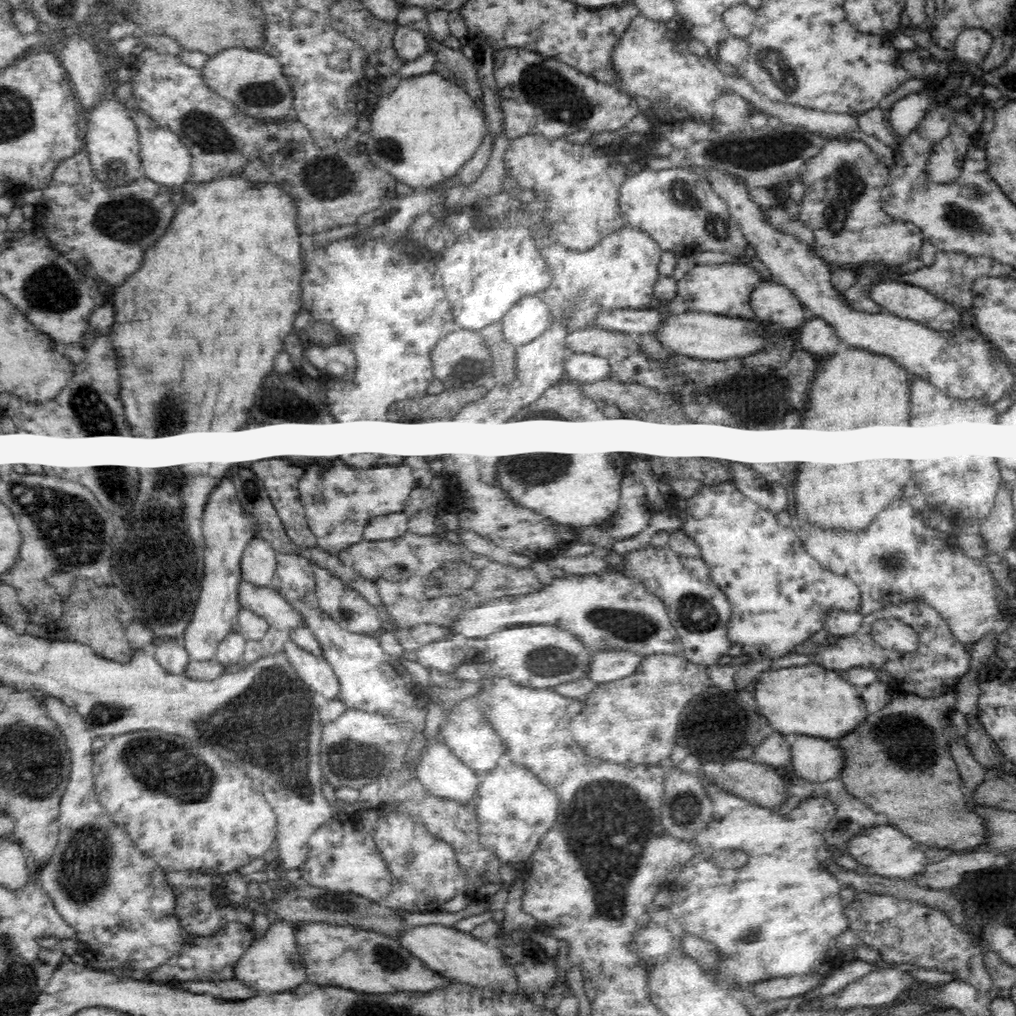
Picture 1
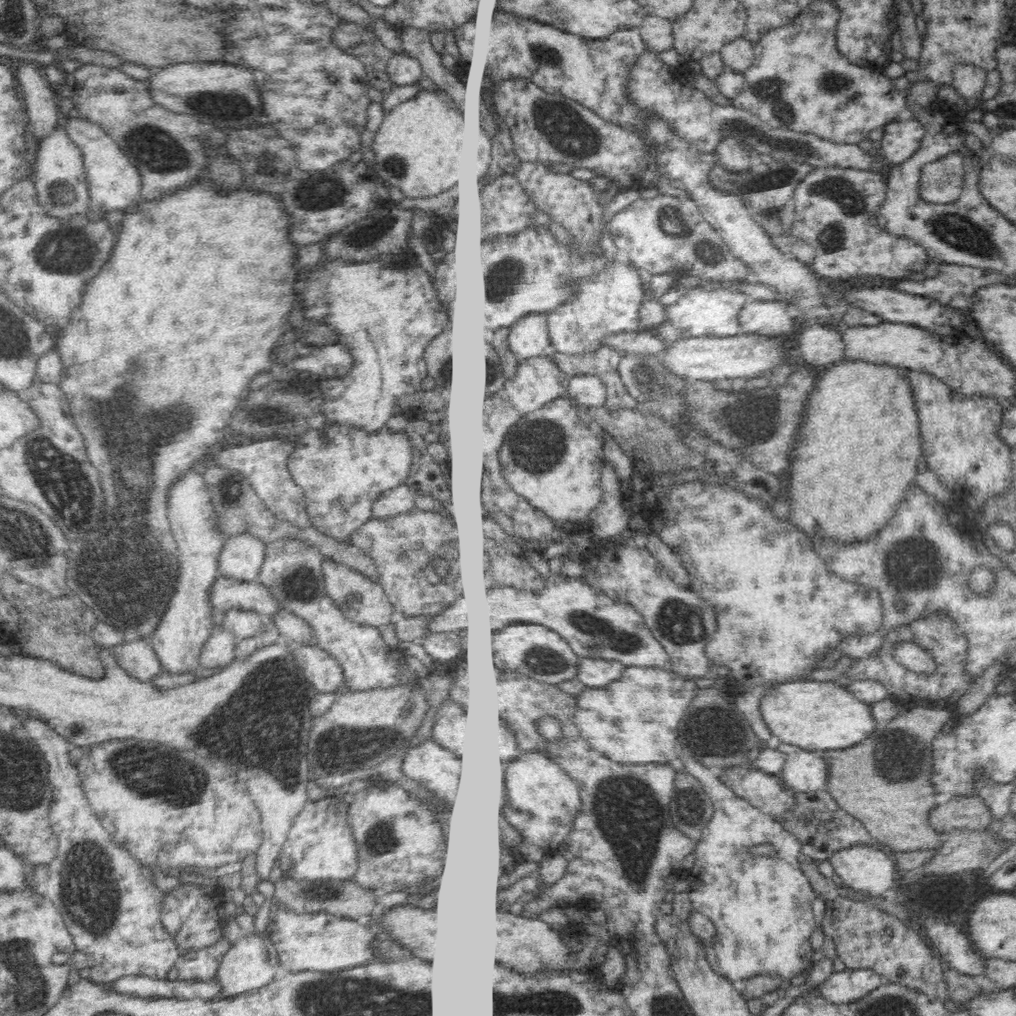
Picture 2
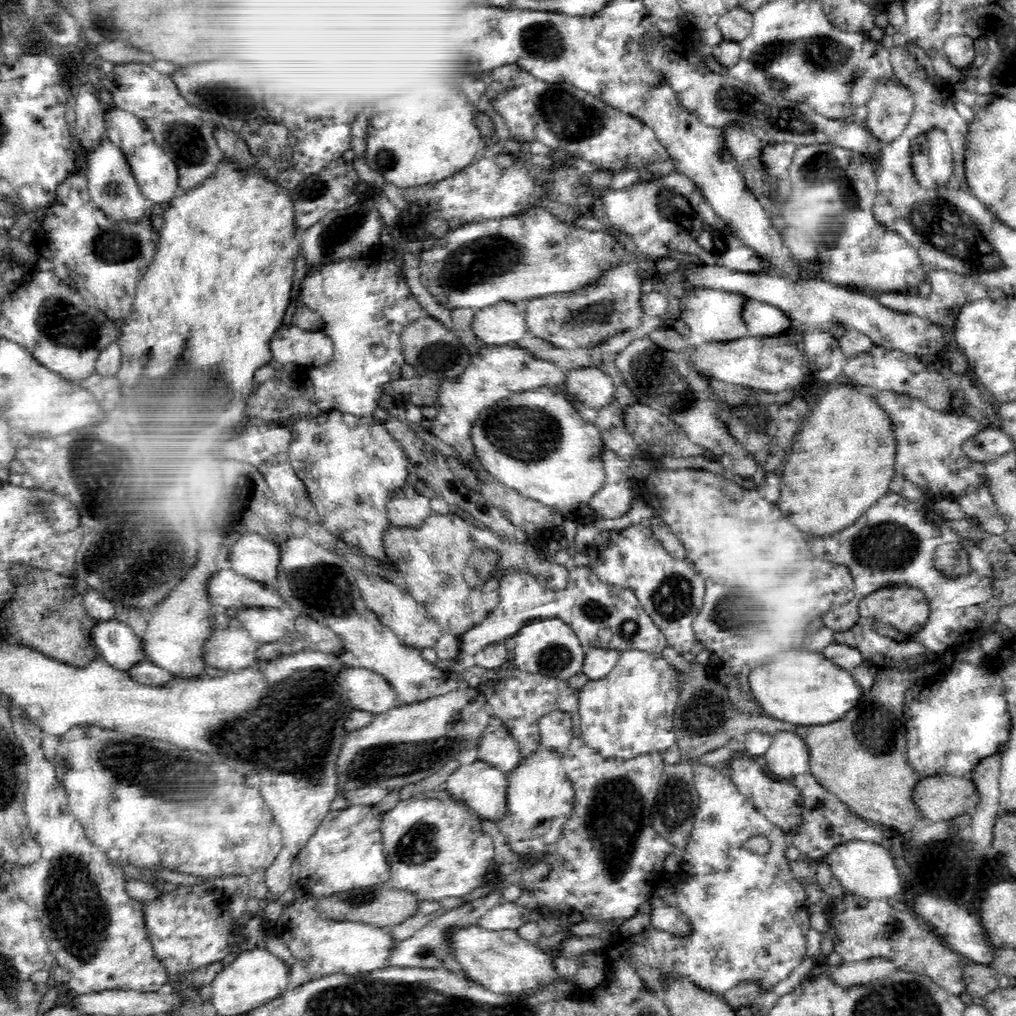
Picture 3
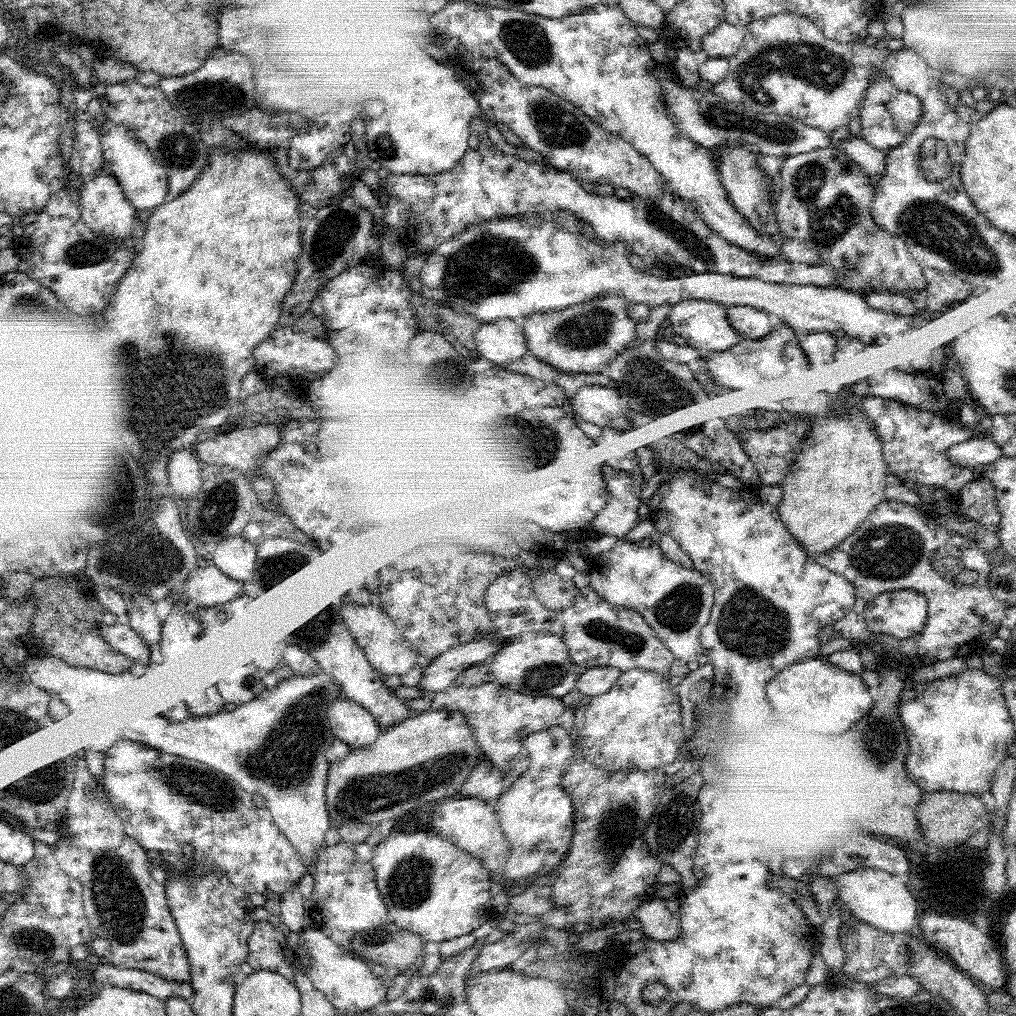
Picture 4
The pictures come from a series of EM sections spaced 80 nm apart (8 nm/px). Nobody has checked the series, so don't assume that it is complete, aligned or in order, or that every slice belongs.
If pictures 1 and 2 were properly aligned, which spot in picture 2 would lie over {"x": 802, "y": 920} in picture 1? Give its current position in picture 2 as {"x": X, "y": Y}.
{"x": 788, "y": 915}

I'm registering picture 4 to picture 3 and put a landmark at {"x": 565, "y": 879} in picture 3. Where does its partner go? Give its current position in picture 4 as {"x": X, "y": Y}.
{"x": 561, "y": 899}

